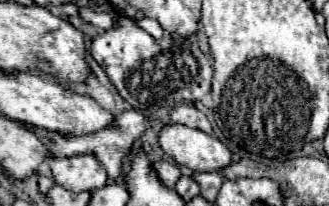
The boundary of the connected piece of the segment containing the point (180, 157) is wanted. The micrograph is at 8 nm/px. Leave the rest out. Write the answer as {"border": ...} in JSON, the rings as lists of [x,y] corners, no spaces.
{"border":[[[184,125],[164,127],[160,145],[180,167],[196,173],[218,173],[232,163],[230,149],[220,139]]]}

